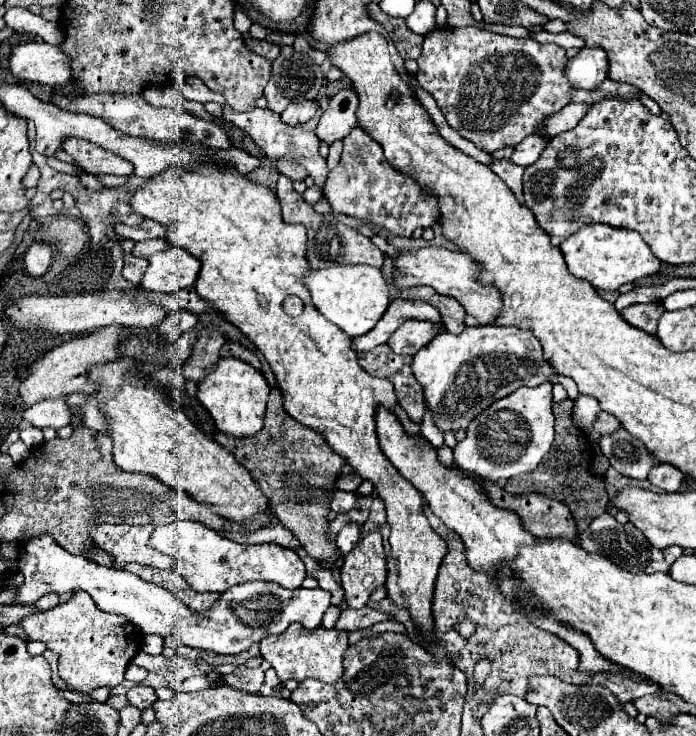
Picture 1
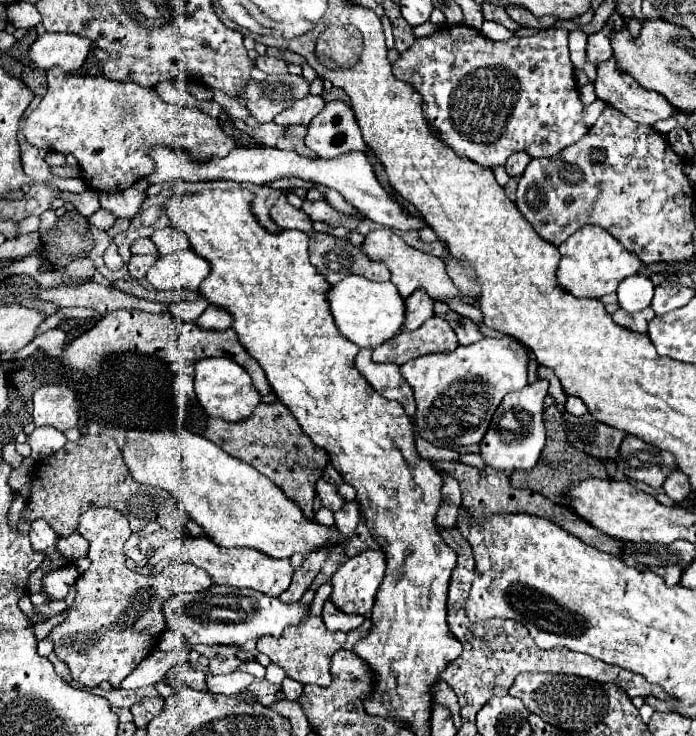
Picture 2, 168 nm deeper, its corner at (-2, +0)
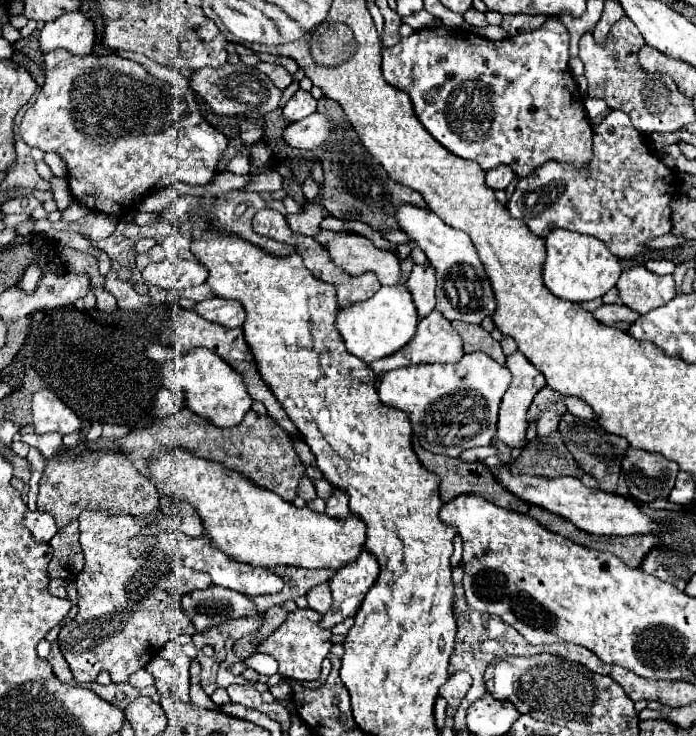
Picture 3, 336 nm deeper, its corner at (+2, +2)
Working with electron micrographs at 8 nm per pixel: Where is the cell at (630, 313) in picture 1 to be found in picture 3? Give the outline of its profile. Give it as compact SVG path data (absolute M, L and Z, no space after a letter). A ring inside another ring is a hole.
M601 305L599 309L593 311L593 317L597 317L599 323L627 331L627 327L639 317L633 309L625 305Z

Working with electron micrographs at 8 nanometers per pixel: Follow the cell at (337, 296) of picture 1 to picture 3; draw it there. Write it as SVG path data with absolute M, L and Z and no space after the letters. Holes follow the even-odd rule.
M405 285L381 287L371 299L351 305L349 309L341 309L337 315L337 329L345 341L345 347L355 357L363 359L365 363L373 363L377 359L389 357L405 347L417 331L419 315L411 293Z

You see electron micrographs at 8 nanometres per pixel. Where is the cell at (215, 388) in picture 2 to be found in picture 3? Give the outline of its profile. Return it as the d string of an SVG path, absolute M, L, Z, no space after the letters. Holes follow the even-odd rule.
M203 347L189 349L187 353L165 361L161 365L161 377L163 387L171 391L183 391L185 407L189 407L189 411L197 413L199 417L205 417L211 425L217 425L219 429L237 425L253 403L245 389L245 383L241 381L241 375L237 375L231 365L217 357L217 353Z

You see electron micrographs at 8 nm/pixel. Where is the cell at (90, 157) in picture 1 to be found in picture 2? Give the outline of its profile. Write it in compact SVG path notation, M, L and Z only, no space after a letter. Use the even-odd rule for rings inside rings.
M53 67L47 73L47 93L41 99L39 106L25 121L23 133L31 145L45 151L59 151L71 153L83 171L83 179L89 189L99 189L105 193L117 193L131 187L135 181L147 177L153 171L153 159L147 151L155 145L169 145L179 149L195 159L207 159L211 155L227 155L235 141L227 137L217 119L189 107L177 107L161 101L155 89L139 87L137 83L129 81L109 81L105 77L73 77L63 73L61 69Z

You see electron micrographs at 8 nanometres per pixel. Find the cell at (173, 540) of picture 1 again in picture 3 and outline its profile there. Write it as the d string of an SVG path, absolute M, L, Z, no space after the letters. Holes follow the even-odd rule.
M205 535L201 537L185 537L185 549L179 549L183 553L183 561L185 567L191 567L195 571L205 571L211 575L213 585L219 587L227 587L233 589L237 593L255 597L255 595L267 595L267 593L277 593L283 589L283 579L277 577L273 571L265 569L265 567L253 567L253 565L245 565L239 561L233 561L229 555L225 555L221 549L213 549L213 545L207 541Z

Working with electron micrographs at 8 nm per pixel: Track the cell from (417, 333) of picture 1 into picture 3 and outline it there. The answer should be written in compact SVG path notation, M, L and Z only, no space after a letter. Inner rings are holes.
M433 309L427 317L423 317L419 321L419 327L417 327L417 335L415 339L405 345L399 353L393 353L391 357L385 357L381 361L373 361L371 363L371 369L381 375L385 371L391 371L395 367L403 367L403 365L425 365L425 363L453 363L453 361L459 361L463 357L463 341L459 337L459 333L451 327L451 323L441 317L441 313L437 313L437 309Z

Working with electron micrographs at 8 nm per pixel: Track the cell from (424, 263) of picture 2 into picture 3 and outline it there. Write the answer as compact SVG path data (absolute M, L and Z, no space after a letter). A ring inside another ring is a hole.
M341 235L325 243L331 261L349 275L375 273L381 285L397 285L401 279L399 259L391 251L379 251L367 237Z

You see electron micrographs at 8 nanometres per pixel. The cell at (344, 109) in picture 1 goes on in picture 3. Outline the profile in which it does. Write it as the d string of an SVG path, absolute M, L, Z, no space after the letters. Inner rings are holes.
M313 113L301 121L289 123L283 131L283 141L297 149L317 149L321 147L335 131L335 123L321 115Z

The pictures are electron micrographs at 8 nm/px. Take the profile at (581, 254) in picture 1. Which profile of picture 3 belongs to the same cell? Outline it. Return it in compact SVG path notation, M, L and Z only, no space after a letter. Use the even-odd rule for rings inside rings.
M555 229L545 237L545 247L547 257L543 263L543 283L553 295L561 299L573 303L599 299L615 287L617 277L621 275L619 259L597 237Z

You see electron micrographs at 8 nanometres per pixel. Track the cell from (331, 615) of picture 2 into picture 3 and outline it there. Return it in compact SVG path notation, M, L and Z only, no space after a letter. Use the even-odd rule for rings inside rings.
M321 583L321 585L313 587L313 589L309 589L305 593L305 597L307 597L309 607L319 611L321 615L325 615L329 611L329 607L331 607L331 589L329 589L327 583Z

